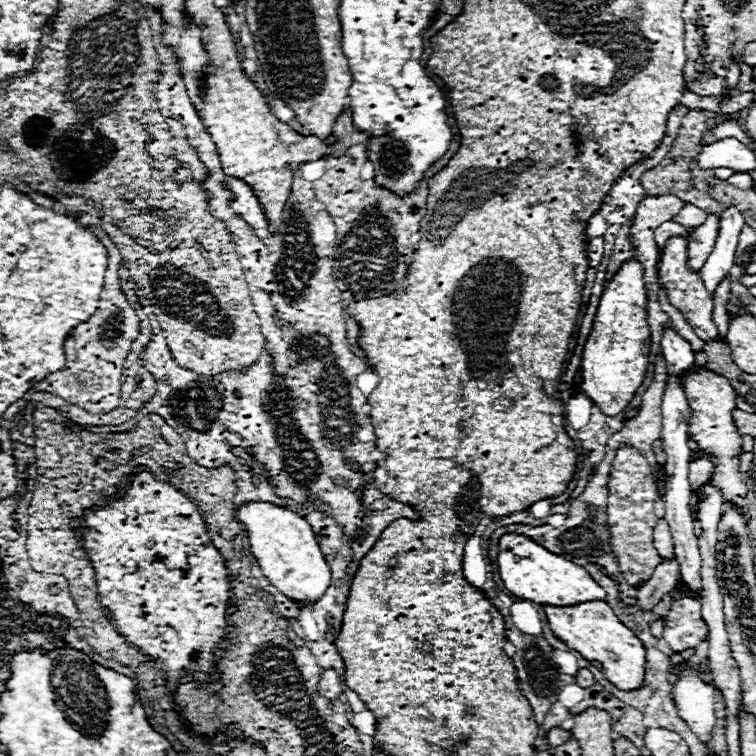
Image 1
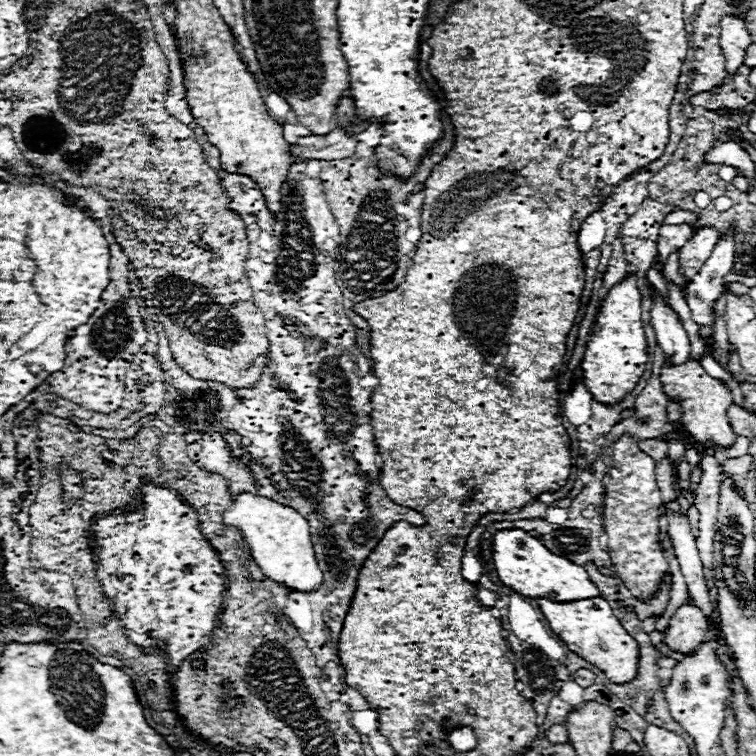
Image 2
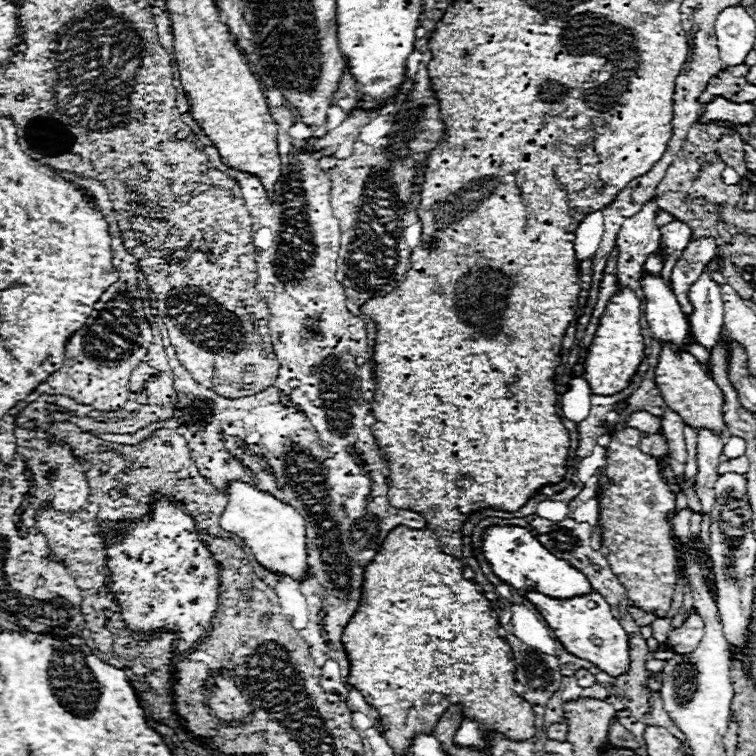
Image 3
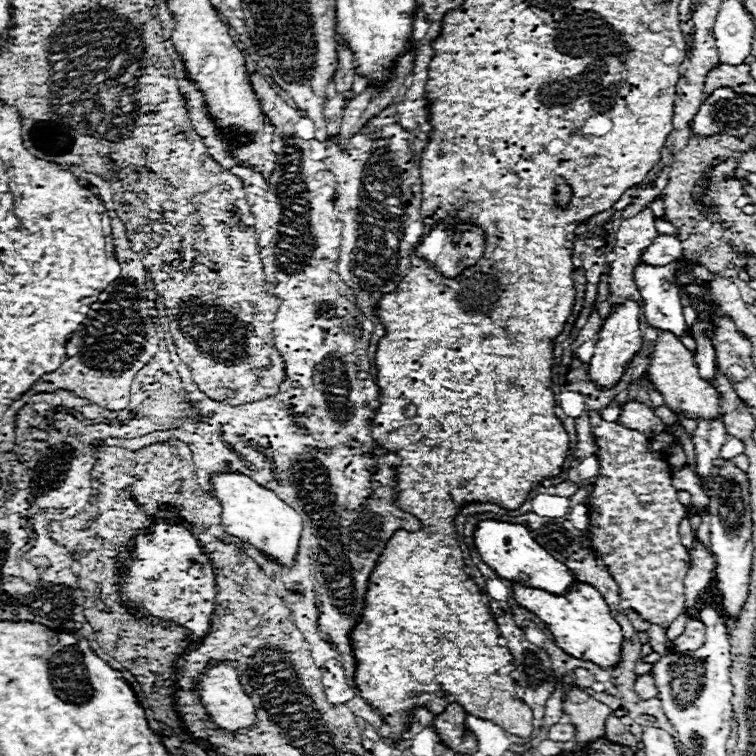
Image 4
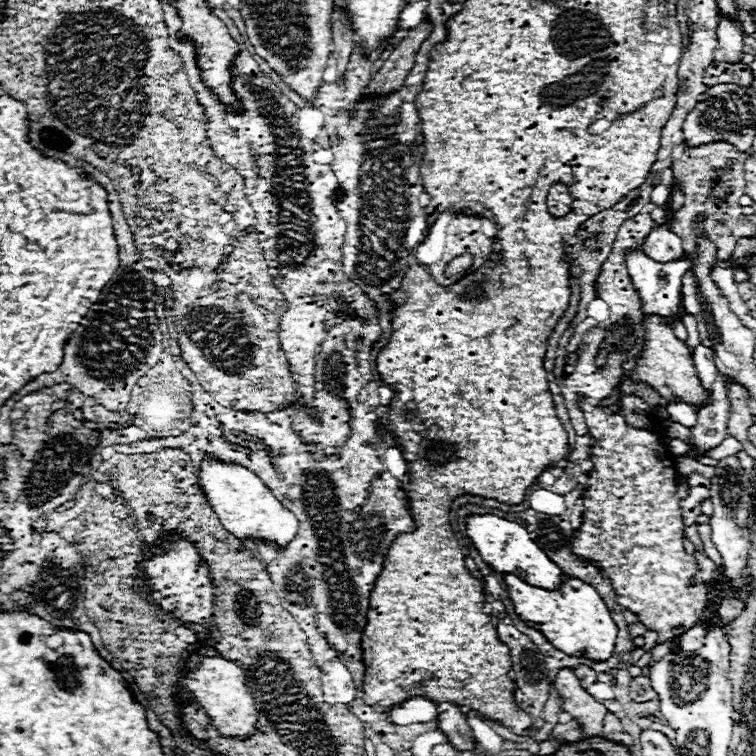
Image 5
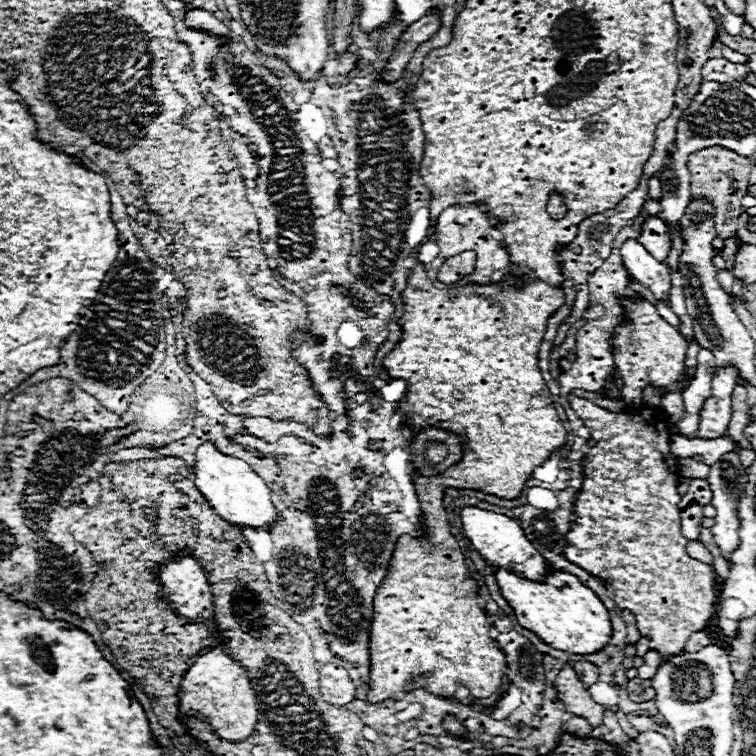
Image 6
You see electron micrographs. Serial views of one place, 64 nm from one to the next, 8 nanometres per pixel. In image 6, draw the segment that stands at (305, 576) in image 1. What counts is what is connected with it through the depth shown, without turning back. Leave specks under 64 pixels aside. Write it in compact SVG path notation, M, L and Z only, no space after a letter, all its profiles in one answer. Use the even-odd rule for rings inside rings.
M206 442L196 452L196 486L208 504L236 528L266 528L280 520L280 514L270 498L270 488L266 482L240 458L226 456L216 450L214 444Z

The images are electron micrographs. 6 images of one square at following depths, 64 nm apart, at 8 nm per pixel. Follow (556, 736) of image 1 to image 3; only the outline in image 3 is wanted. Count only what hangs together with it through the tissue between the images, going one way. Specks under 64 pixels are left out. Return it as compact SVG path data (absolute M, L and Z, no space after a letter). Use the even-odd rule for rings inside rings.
M552 724L552 726L546 730L546 738L548 738L548 740L566 742L566 736L568 736L568 726L566 726L566 724Z

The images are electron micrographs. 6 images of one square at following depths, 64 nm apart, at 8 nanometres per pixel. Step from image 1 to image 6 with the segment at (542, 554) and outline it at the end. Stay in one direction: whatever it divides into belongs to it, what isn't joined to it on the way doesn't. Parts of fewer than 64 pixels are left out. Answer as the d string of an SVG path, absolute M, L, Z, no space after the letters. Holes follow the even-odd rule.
M466 506L460 514L462 518L462 526L464 526L464 534L468 536L468 540L472 540L474 548L492 564L498 568L506 568L510 572L520 574L522 578L540 582L546 578L550 564L548 560L532 546L532 542L526 538L524 530L508 516L504 514L496 514L496 512L488 512L488 510L480 510L480 508L472 508Z

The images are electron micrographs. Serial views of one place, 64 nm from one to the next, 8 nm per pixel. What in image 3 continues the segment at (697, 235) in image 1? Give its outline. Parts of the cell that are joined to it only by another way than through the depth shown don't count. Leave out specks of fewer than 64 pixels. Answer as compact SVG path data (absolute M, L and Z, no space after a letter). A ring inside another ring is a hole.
M698 238L688 242L684 252L676 260L676 266L672 270L672 286L686 316L692 314L692 306L688 302L688 288L700 276L700 272L710 262L714 252L716 252L714 238Z

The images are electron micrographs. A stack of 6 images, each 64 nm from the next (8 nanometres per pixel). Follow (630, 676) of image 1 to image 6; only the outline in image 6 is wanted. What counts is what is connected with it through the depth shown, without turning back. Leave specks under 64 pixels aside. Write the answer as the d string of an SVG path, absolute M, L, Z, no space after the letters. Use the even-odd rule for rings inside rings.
M496 568L496 582L502 596L516 610L518 624L540 636L542 642L570 654L600 652L612 638L612 622L602 600L576 576L554 570L546 582L530 582L514 572Z

